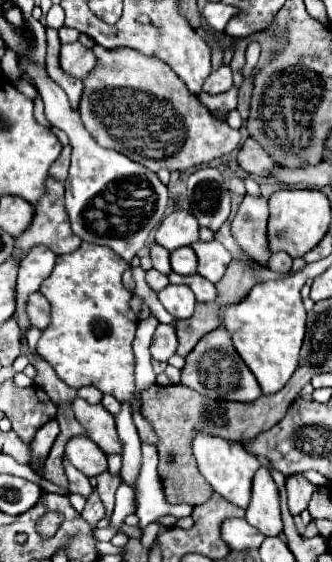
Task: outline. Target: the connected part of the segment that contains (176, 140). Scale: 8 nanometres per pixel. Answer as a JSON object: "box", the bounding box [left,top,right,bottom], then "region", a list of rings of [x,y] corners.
{"box":[78,44,240,172],"region":[[[98,44],[94,54],[96,68],[84,80],[78,112],[84,128],[100,146],[118,150],[148,170],[158,172],[162,168],[190,170],[232,152],[240,144],[240,132],[216,120],[160,58],[128,47],[108,50]]]}

